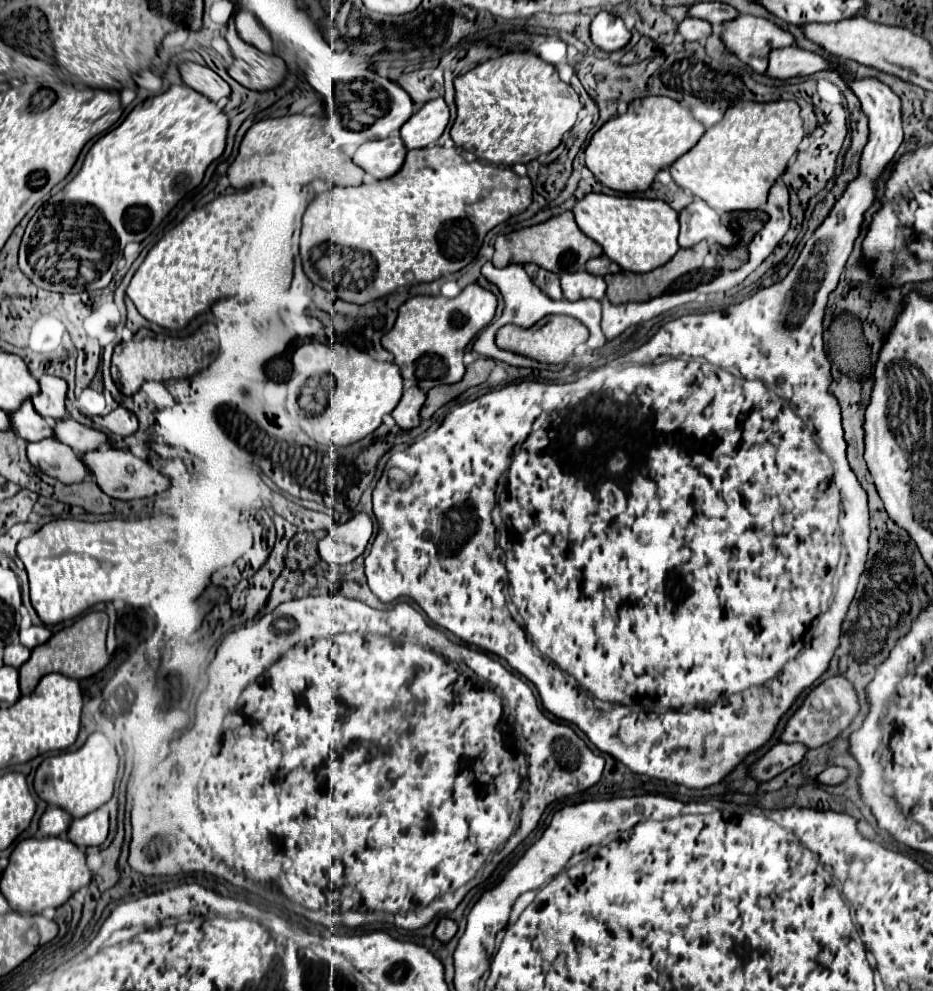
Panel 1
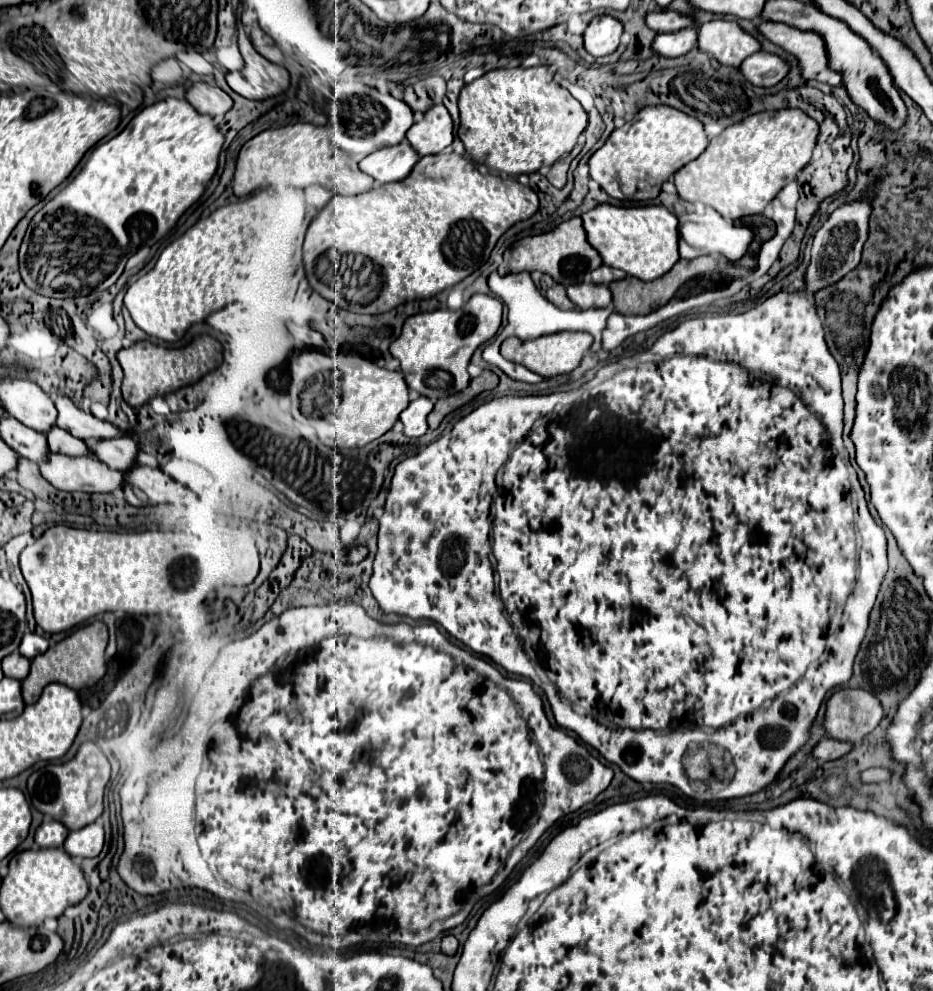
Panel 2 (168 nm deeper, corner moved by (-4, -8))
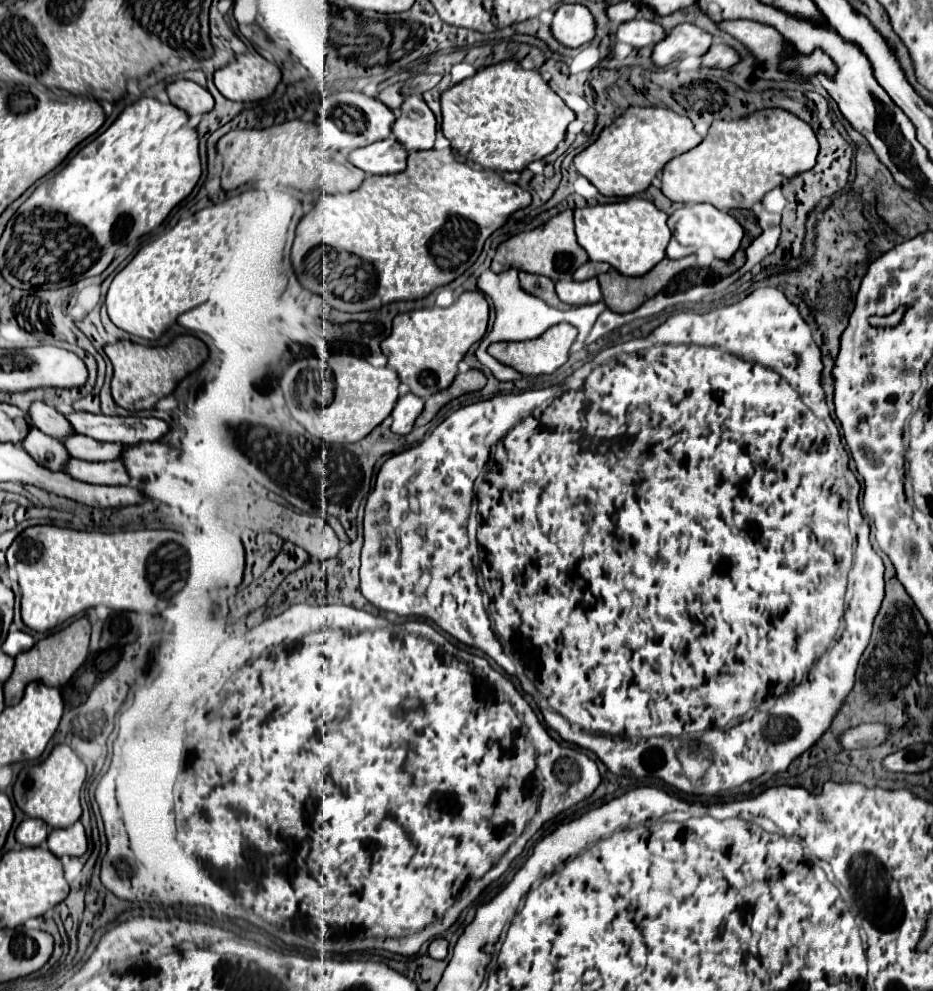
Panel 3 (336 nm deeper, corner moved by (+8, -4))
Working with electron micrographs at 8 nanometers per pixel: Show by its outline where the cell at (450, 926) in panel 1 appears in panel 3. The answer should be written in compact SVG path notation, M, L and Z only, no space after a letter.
M435 938L429 944L429 956L435 960L443 960L447 956L447 940L445 938Z

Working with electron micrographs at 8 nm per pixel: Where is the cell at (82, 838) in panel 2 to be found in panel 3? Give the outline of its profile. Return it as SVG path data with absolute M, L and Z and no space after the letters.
M81 822L69 826L69 828L61 828L61 830L51 830L49 838L47 838L47 846L49 850L61 858L61 856L83 856L87 852L87 834Z

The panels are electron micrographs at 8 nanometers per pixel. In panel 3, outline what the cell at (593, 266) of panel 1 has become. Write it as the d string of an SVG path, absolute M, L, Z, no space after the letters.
M589 260L589 262L585 262L581 268L575 270L573 278L579 280L579 282L583 282L583 280L589 280L589 278L595 278L595 276L607 272L609 268L611 268L609 264L601 264L601 262L591 262L591 260Z

